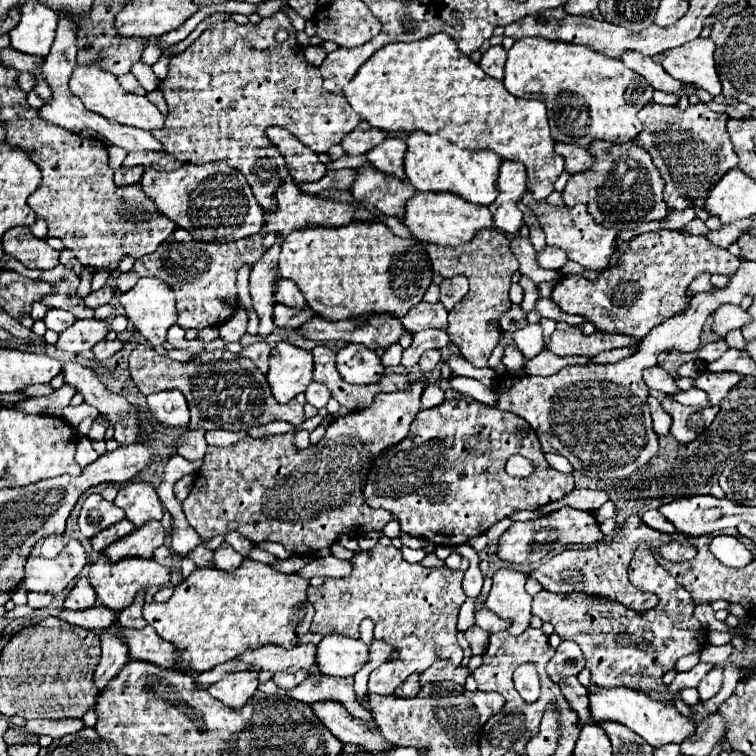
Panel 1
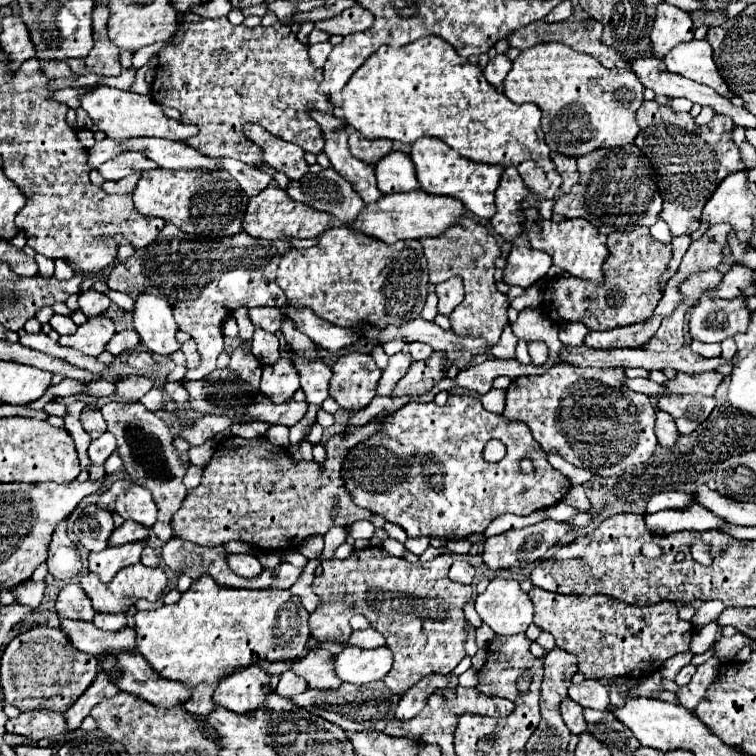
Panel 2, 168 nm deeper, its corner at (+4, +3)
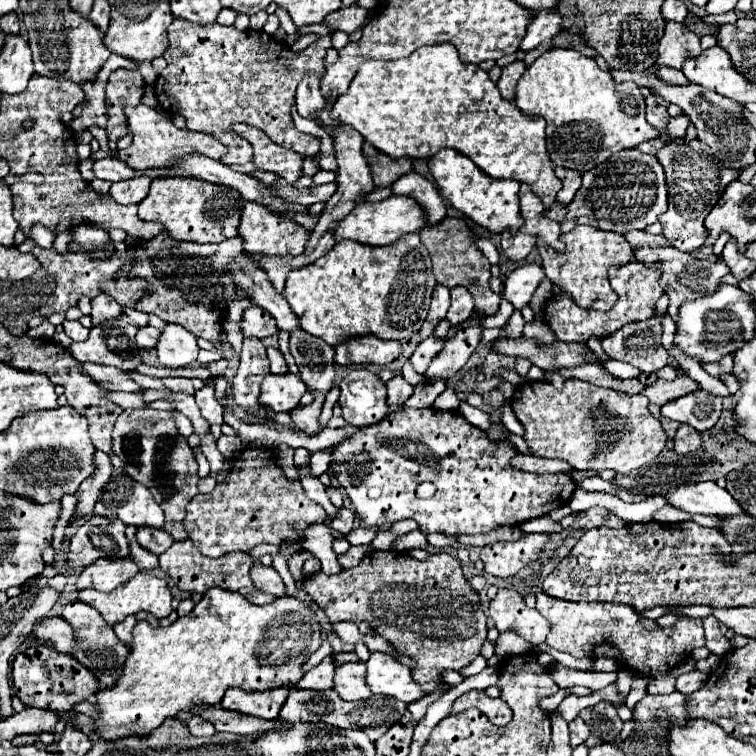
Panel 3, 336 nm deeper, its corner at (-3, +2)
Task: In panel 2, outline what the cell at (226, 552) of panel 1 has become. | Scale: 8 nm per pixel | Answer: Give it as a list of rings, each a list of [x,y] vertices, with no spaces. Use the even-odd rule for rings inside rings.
[[[229,553],[227,565],[239,577],[253,577],[253,575],[261,573],[261,569],[263,569],[261,563],[257,561],[257,557],[249,555],[249,553]]]

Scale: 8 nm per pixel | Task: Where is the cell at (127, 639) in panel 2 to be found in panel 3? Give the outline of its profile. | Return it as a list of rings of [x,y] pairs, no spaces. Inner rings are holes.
[[[44,618],[34,626],[32,636],[42,642],[56,644],[64,654],[68,654],[68,650],[76,646],[76,638],[72,638],[72,626],[64,624],[62,618]]]

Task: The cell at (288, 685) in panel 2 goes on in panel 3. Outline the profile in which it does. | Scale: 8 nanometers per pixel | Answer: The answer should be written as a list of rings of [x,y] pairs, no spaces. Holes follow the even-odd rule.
[[[324,658],[316,668],[308,670],[306,676],[298,682],[298,688],[302,690],[328,690],[334,686],[334,666],[332,658]]]

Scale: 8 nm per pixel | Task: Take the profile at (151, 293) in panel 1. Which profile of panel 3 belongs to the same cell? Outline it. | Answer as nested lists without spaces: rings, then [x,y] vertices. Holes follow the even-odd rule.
[[[168,324],[156,346],[156,352],[162,366],[186,368],[196,362],[200,348],[196,344],[196,338],[188,330],[176,324]]]

